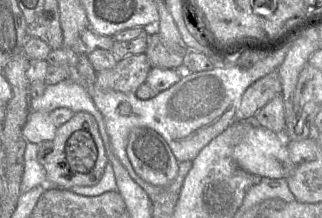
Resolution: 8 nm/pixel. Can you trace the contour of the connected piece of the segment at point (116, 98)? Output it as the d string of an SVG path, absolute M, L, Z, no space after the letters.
M299 33L292 41L280 48L279 50L266 53L265 58L258 61L249 69L243 69L235 64L215 66L212 70L201 72L185 72L181 79L172 85L169 89L159 92L151 99L141 100L135 93L120 92L114 90L98 89L96 82L93 87L88 87L87 91L92 98L95 106L103 115L106 131L110 138L110 143L114 154L126 168L131 178L145 191L151 201L153 197L159 194L159 191L164 191L163 187L151 185L144 181L135 172L130 159L126 152L127 140L130 131L136 127L148 127L159 133L167 142L172 153L178 162L191 161L198 156L200 151L216 136L221 134L235 120L237 110L241 104L242 96L246 89L262 77L277 71L283 63L293 42L300 36Z

